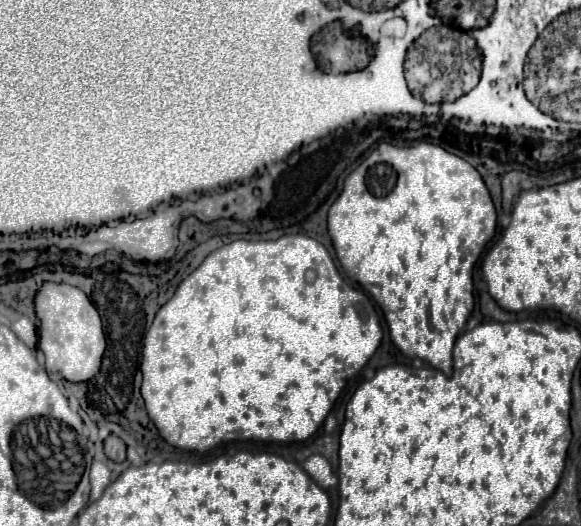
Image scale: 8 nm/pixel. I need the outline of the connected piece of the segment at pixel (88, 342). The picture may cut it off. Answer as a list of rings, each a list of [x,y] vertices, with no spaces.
[[[46,282],[36,296],[36,316],[40,320],[38,348],[46,356],[46,370],[58,372],[68,382],[88,382],[96,378],[106,352],[106,336],[100,314],[90,298],[70,284]]]

